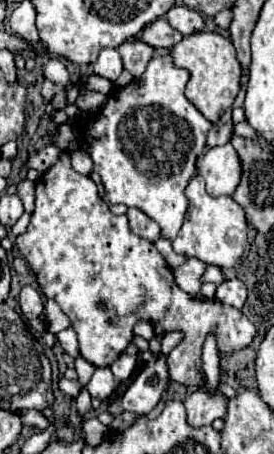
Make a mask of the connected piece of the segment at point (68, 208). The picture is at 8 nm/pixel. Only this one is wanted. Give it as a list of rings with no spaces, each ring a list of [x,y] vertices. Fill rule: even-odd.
[[[63,151],[53,167],[49,167],[35,183],[35,211],[31,215],[29,227],[25,233],[17,237],[17,249],[21,257],[29,263],[35,279],[39,283],[41,293],[47,299],[55,299],[55,303],[71,317],[73,329],[77,333],[81,357],[87,359],[95,367],[111,367],[125,347],[133,339],[133,325],[139,319],[151,321],[157,333],[167,333],[171,329],[185,331],[185,339],[167,355],[169,377],[199,387],[203,383],[201,377],[201,347],[209,331],[217,333],[217,347],[221,353],[231,353],[235,349],[243,349],[249,345],[253,335],[257,333],[253,323],[235,307],[217,303],[217,301],[197,301],[183,293],[171,273],[167,261],[159,255],[153,243],[133,235],[129,231],[129,223],[125,215],[113,215],[109,205],[99,197],[97,185],[91,177],[79,175],[71,167],[69,153]],[[97,301],[105,301],[107,309],[99,309]]]

